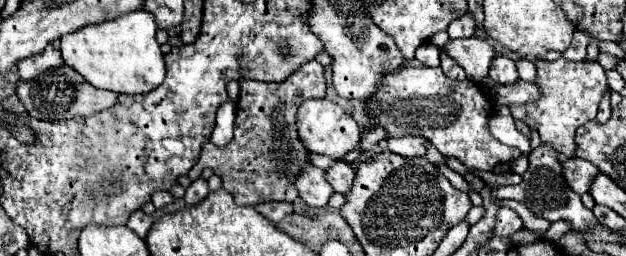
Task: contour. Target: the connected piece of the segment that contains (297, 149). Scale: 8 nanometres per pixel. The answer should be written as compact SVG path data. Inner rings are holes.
M317 60L301 66L301 70L291 74L281 84L243 80L233 140L225 148L205 142L201 158L191 168L189 178L197 180L205 168L211 168L223 180L223 188L233 194L235 202L241 206L255 206L271 200L293 202L299 196L295 180L307 164L309 154L297 136L295 114L297 108L309 98L325 98L323 66Z

